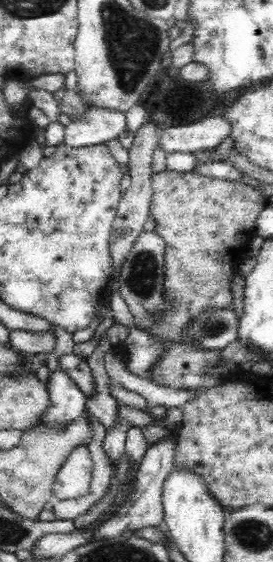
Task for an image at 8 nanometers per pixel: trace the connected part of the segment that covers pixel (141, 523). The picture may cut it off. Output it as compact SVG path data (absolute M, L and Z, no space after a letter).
M170 430L168 438L164 438L160 442L152 444L152 446L148 446L146 452L144 452L142 462L135 472L136 490L134 490L134 496L132 496L130 502L126 502L126 506L116 516L110 517L108 521L104 522L97 529L94 529L91 532L89 542L94 542L94 540L104 537L118 537L123 532L134 532L140 530L140 528L158 526L159 522L163 520L163 504L161 501L163 482L174 464L174 433Z

